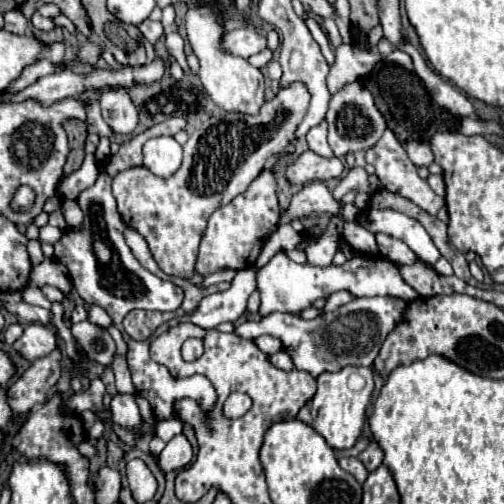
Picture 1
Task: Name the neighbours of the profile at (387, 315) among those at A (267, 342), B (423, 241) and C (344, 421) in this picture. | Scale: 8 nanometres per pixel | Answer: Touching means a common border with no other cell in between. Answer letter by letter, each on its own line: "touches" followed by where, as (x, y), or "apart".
A: touches (274, 337)
B: apart
C: touches (342, 368)

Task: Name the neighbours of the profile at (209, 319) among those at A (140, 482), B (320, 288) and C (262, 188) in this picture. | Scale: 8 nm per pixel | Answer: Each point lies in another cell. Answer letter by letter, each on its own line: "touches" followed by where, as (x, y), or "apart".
A: apart
B: touches (255, 279)
C: touches (245, 268)

